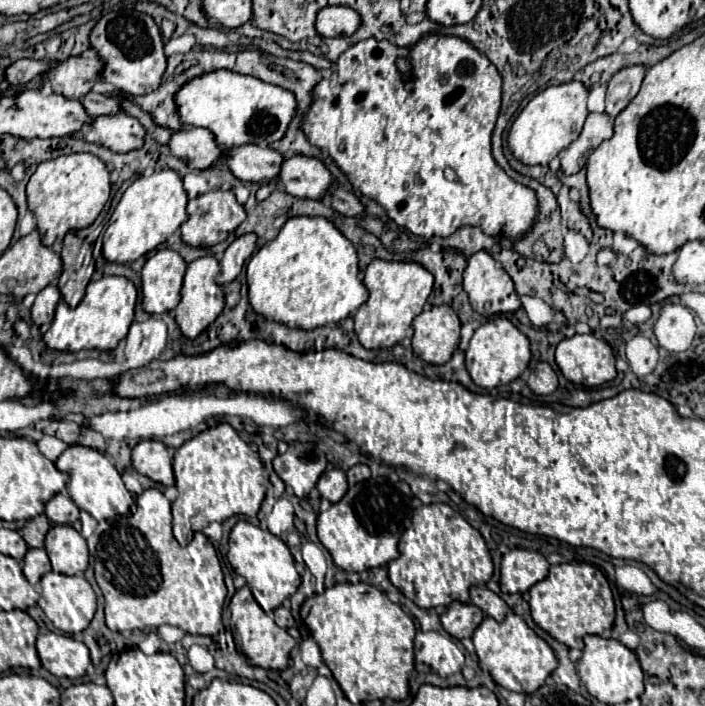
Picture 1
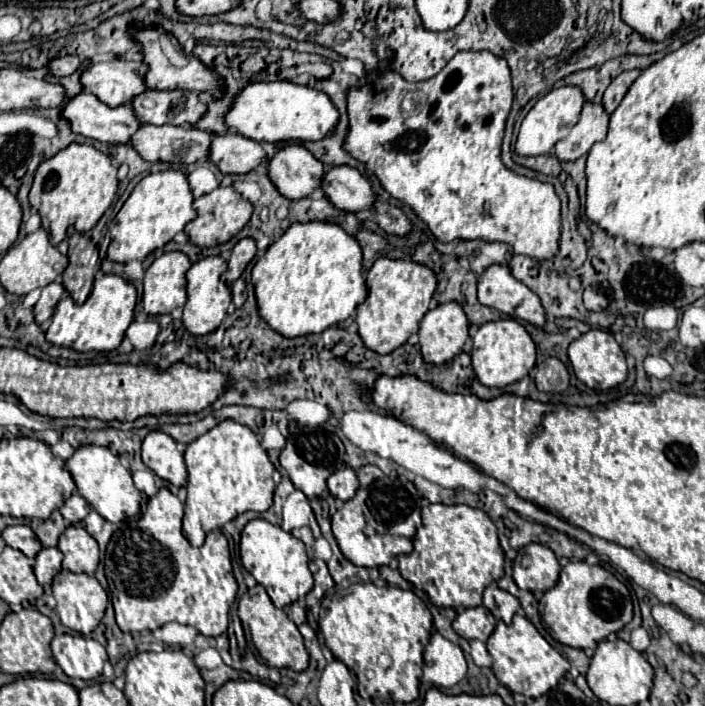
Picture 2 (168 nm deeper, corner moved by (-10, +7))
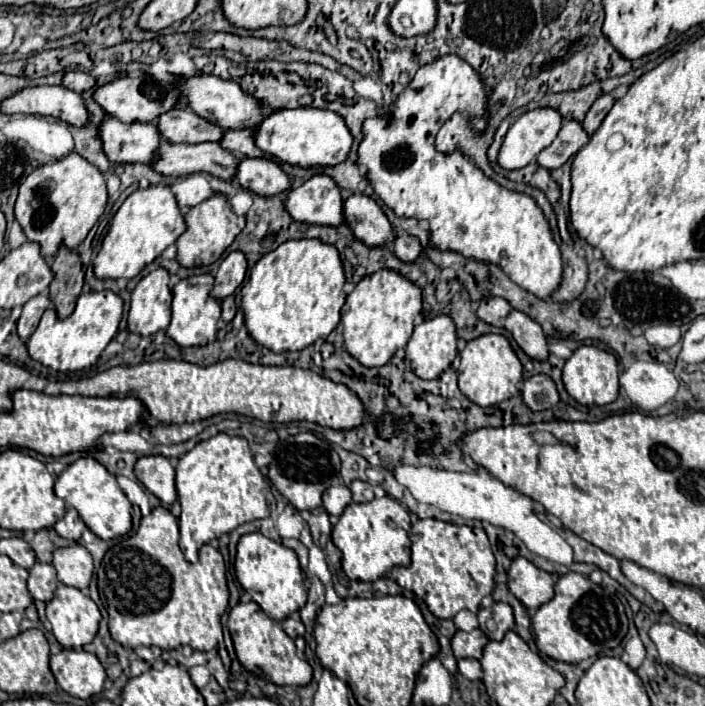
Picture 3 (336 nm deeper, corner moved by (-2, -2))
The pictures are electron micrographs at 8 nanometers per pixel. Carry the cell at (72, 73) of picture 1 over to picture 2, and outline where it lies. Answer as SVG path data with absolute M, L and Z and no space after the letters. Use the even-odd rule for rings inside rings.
M123 57L107 63L91 63L81 73L81 85L99 101L115 107L129 103L147 87L143 83L147 67L141 57Z

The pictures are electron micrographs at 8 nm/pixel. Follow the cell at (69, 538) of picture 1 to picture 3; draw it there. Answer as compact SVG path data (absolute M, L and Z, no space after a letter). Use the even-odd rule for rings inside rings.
M71 544L67 548L59 548L53 554L53 566L57 570L59 582L85 590L93 576L93 558L87 548L79 544Z

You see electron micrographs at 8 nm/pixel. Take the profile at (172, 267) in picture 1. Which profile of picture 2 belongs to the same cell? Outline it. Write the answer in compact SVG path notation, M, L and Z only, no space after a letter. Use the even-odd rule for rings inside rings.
M169 251L157 257L151 267L145 271L145 287L143 287L143 311L149 315L163 315L171 313L175 307L185 305L187 301L187 279L185 273L189 271L191 263L189 257L181 251Z

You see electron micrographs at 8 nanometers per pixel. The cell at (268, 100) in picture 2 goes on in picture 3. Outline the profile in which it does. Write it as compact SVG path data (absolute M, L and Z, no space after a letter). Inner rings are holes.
M295 108L295 110L275 110L269 114L259 130L255 130L255 144L279 162L287 162L299 168L311 166L337 166L347 160L353 144L353 136L343 122L343 118L329 110L315 108Z

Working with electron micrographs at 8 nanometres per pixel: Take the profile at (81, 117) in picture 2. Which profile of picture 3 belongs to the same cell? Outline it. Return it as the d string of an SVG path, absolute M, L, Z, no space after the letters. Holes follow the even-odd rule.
M107 116L101 126L101 140L107 158L115 164L153 164L163 136L155 124L123 124Z

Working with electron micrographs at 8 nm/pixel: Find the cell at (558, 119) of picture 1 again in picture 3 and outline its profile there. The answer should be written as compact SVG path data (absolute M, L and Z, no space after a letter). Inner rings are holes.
M535 108L507 130L499 150L499 166L505 170L517 170L527 166L543 148L547 148L559 134L563 118L555 110Z

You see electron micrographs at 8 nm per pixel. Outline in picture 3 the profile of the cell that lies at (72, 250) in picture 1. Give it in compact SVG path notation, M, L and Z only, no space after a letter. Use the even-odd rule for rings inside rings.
M62 244L51 270L55 276L49 284L49 298L55 304L57 316L63 320L75 310L77 296L84 284L85 268L79 255Z

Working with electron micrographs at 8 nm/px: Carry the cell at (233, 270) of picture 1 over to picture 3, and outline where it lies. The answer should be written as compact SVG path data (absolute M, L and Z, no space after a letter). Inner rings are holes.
M229 252L215 274L215 286L211 290L211 296L215 300L223 300L223 298L231 296L241 286L245 272L247 272L245 254L243 252Z

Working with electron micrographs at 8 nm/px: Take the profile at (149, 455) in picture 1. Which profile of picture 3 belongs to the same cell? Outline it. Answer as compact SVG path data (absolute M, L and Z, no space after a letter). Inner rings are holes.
M141 456L135 464L137 480L161 500L163 506L171 506L177 500L175 468L163 456Z

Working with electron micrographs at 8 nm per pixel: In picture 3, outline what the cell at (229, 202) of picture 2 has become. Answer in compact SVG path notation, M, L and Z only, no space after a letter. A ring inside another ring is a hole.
M215 194L215 196L207 198L205 202L193 206L185 214L185 224L187 224L187 230L175 242L175 246L177 246L177 262L181 266L185 266L185 268L193 268L193 266L209 266L209 264L213 264L233 244L235 236L243 230L245 218L237 216L231 210L229 200L223 194Z

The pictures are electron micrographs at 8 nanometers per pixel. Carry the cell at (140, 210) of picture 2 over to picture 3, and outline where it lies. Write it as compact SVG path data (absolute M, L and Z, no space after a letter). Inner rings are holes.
M149 186L145 190L135 190L113 216L109 232L93 262L93 272L97 278L103 280L131 280L147 264L151 264L167 246L171 246L185 230L187 226L169 186Z

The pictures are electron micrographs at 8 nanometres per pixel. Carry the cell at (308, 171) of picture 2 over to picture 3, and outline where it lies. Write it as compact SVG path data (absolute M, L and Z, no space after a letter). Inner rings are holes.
M317 174L287 194L287 212L297 222L317 226L343 226L343 198L339 186L325 174Z

